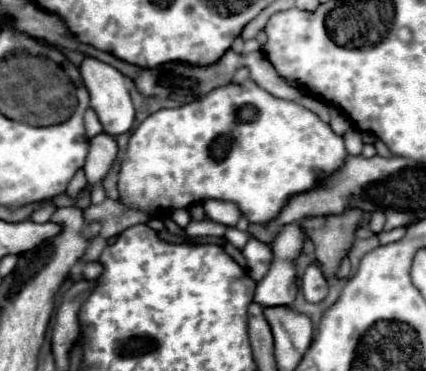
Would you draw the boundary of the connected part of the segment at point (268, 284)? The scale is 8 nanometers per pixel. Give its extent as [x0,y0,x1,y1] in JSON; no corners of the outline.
[254,224,304,308]

